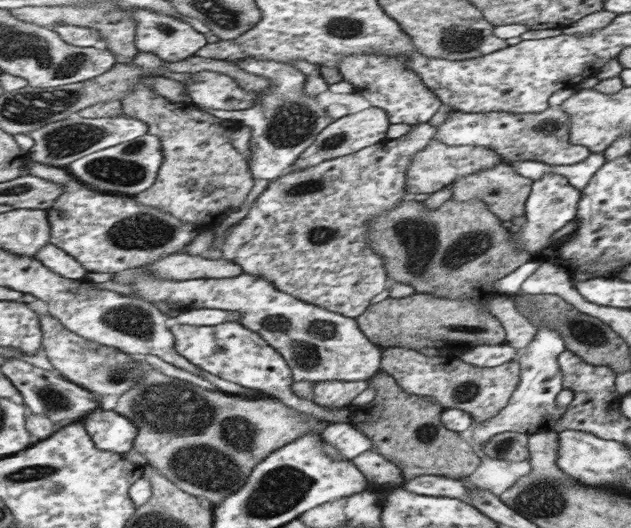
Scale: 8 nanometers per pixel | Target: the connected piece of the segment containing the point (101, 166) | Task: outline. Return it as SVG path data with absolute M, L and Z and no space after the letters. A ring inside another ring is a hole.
M148 134L133 140L132 143L120 144L86 156L72 163L68 170L76 178L98 188L97 192L114 192L116 195L135 197L150 191L157 184L165 160L163 140L160 139L160 136Z

